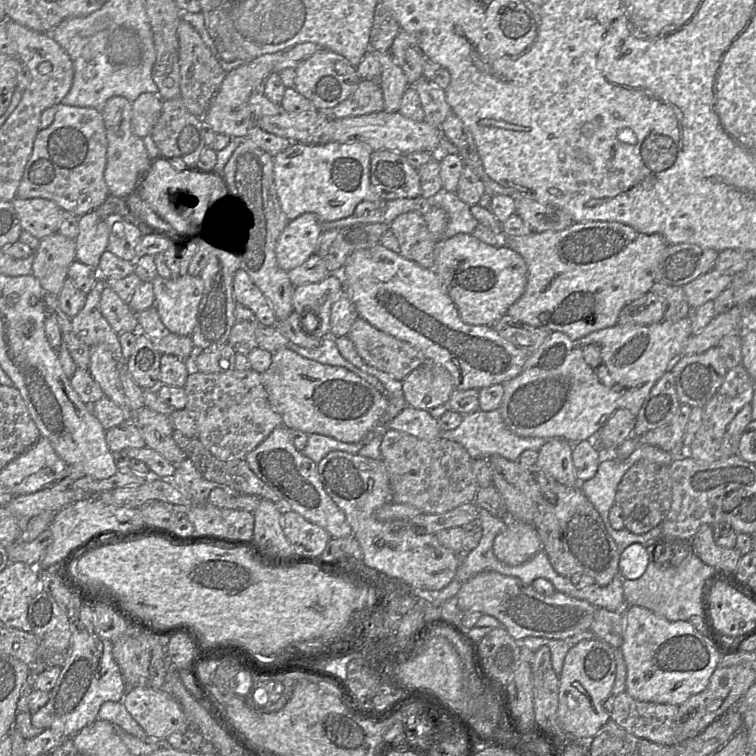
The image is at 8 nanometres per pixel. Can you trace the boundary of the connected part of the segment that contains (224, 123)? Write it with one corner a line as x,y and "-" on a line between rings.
310,42
295,45
283,52
266,54
252,59
226,74
218,91
214,95
203,116
216,134
226,134
231,138
243,139
254,125
254,117
249,107
249,99
253,93
262,91
266,79
273,72
280,73
286,68
296,69
300,63
314,54
319,47

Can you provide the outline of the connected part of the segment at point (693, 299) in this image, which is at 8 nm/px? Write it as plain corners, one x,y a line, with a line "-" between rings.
714,269
684,285
683,291
691,309
696,309
708,301
713,301
733,280
733,276

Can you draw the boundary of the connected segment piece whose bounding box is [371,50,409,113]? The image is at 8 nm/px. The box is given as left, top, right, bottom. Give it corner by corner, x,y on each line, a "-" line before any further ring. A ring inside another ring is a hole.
372,50
371,53
377,57
381,65
379,86
383,94
383,112
397,112
402,95
409,86
407,78
391,53
381,53
376,50

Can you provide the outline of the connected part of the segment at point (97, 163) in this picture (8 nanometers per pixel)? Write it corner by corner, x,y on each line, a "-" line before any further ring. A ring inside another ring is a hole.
62,102
50,126
39,130
17,190
20,199
44,198
77,217
95,210
109,196
104,179
107,137
102,112

